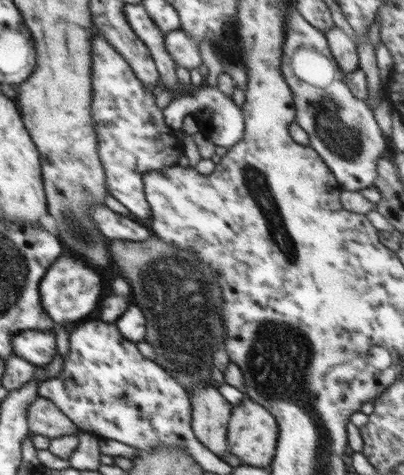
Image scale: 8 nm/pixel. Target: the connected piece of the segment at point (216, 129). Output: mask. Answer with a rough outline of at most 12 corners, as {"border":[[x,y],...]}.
{"border":[[205,83],[163,109],[175,132],[192,115],[216,146],[244,136],[242,109]]}

